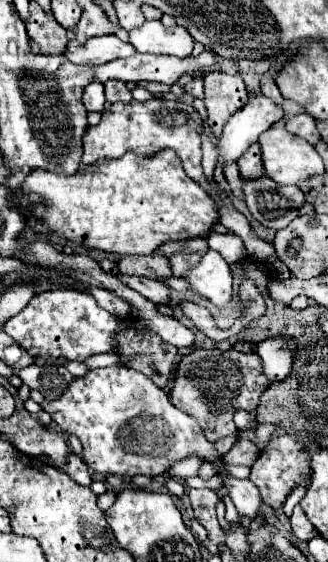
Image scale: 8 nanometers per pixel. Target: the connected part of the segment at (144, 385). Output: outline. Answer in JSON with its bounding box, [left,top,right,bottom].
[41,365,261,519]

